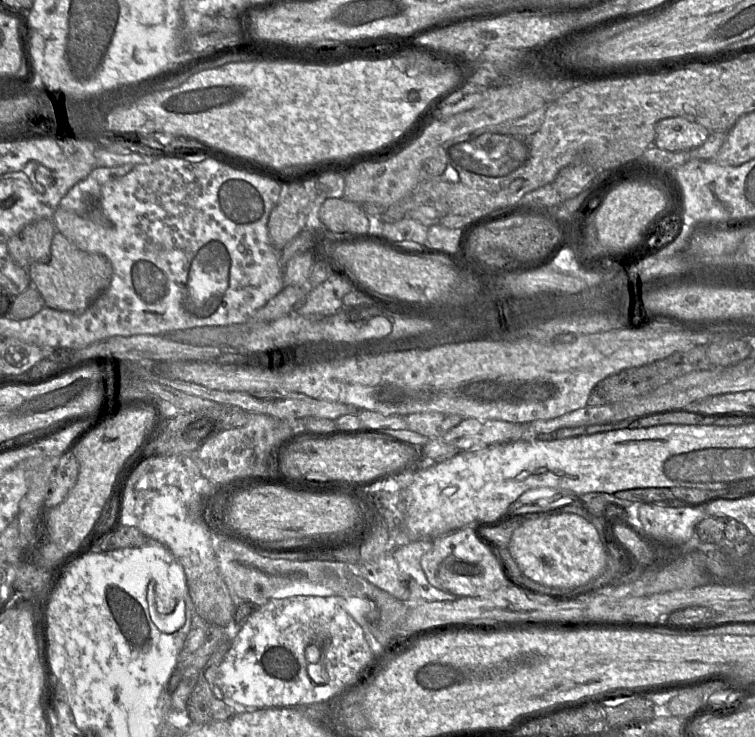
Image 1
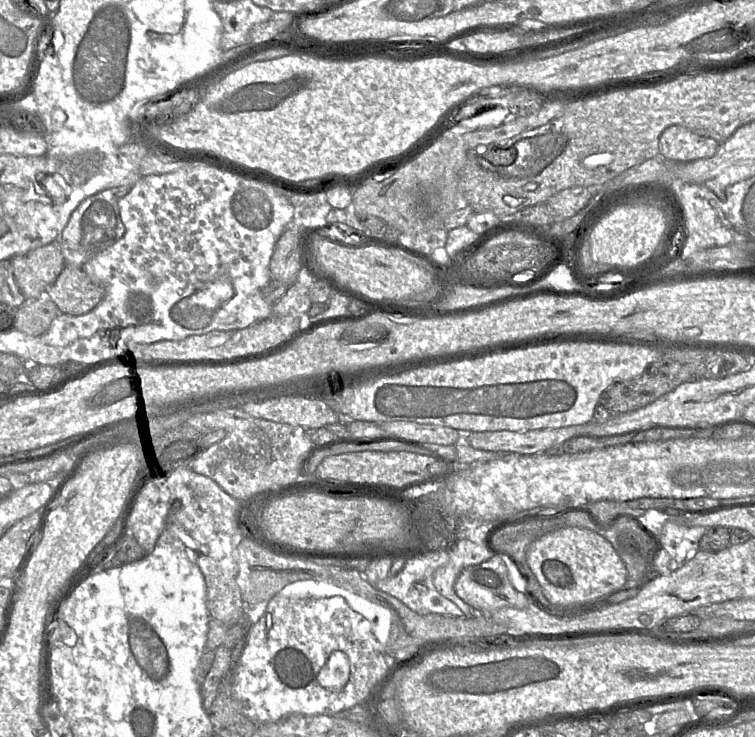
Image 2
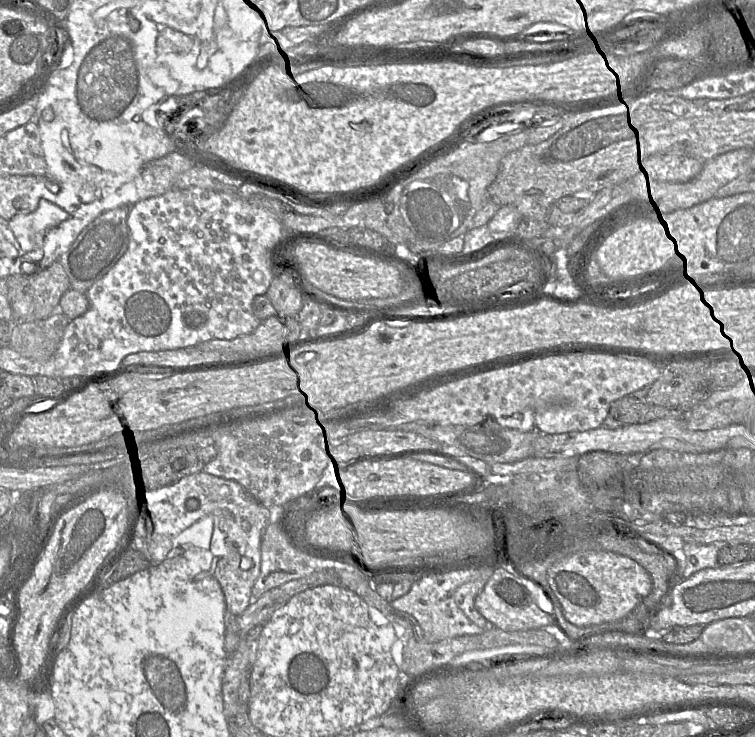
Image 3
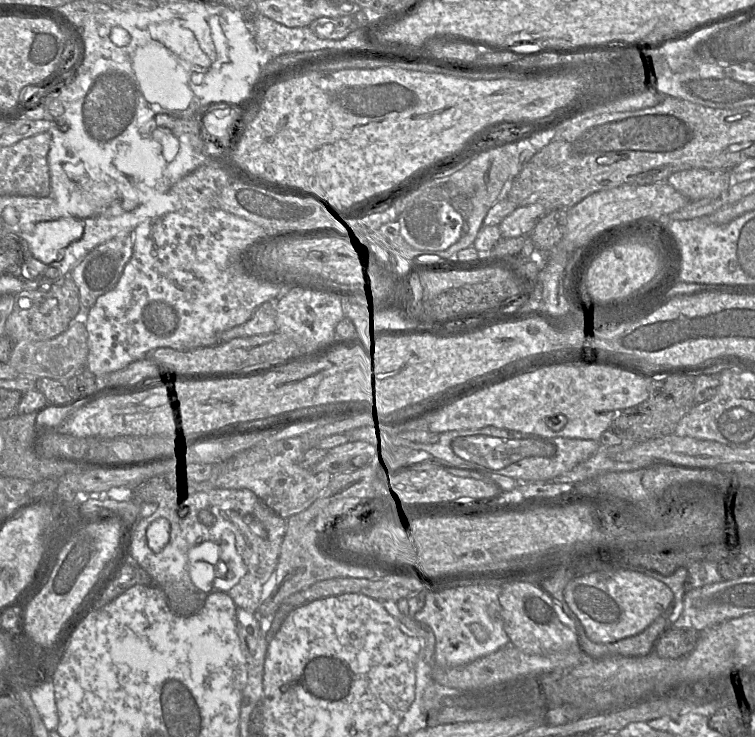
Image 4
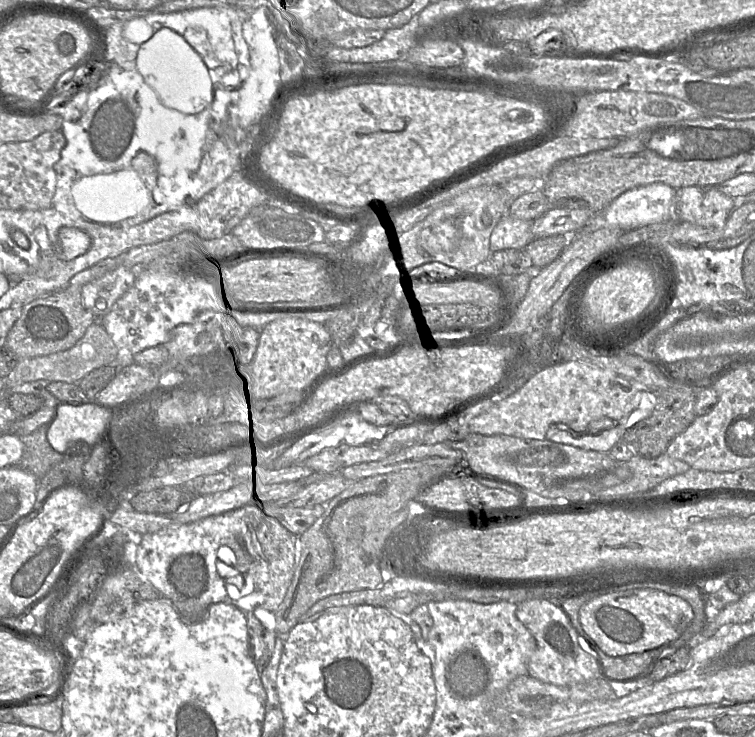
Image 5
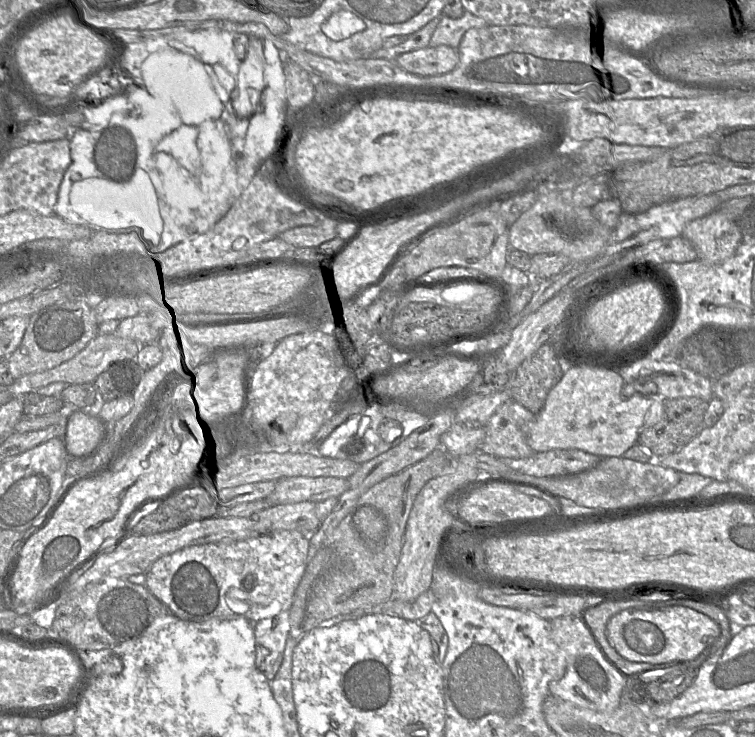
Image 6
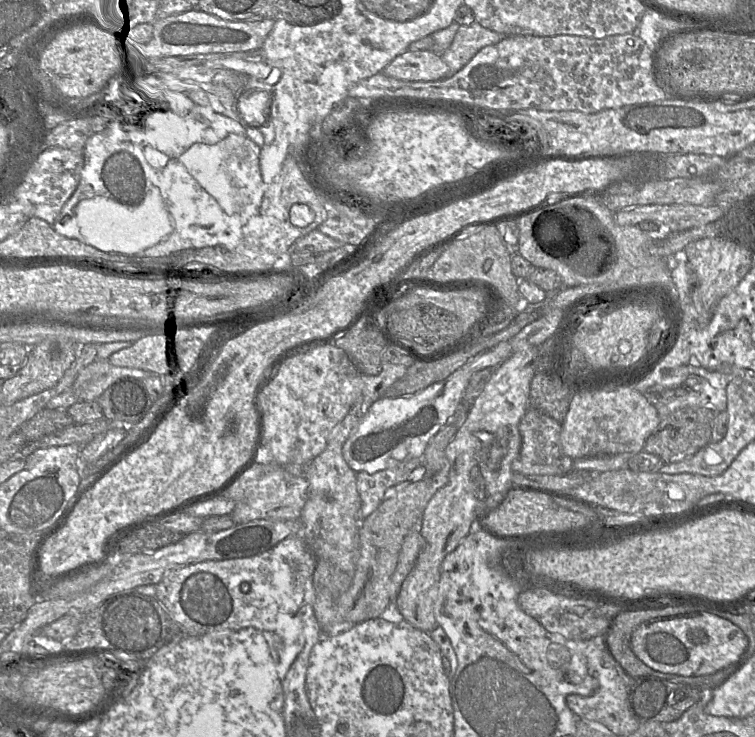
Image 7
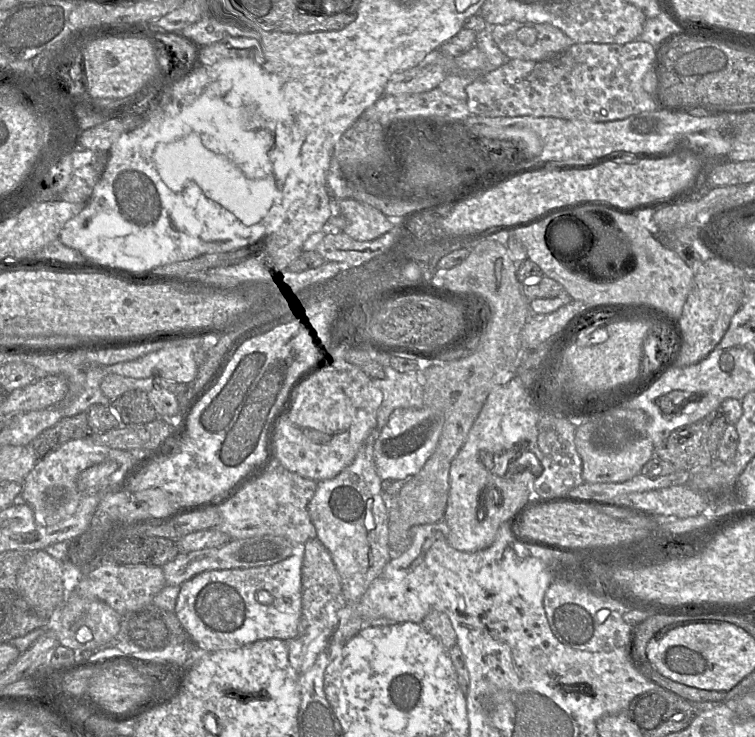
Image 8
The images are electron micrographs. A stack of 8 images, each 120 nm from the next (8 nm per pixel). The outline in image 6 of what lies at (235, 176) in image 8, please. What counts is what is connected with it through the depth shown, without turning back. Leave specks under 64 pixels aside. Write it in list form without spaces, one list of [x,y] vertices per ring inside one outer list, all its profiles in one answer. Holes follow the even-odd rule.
[[[182,124],[173,133],[165,136],[161,144],[155,145],[156,153],[170,153],[178,163],[202,179],[208,175],[198,146],[198,137],[201,129],[198,126]]]

